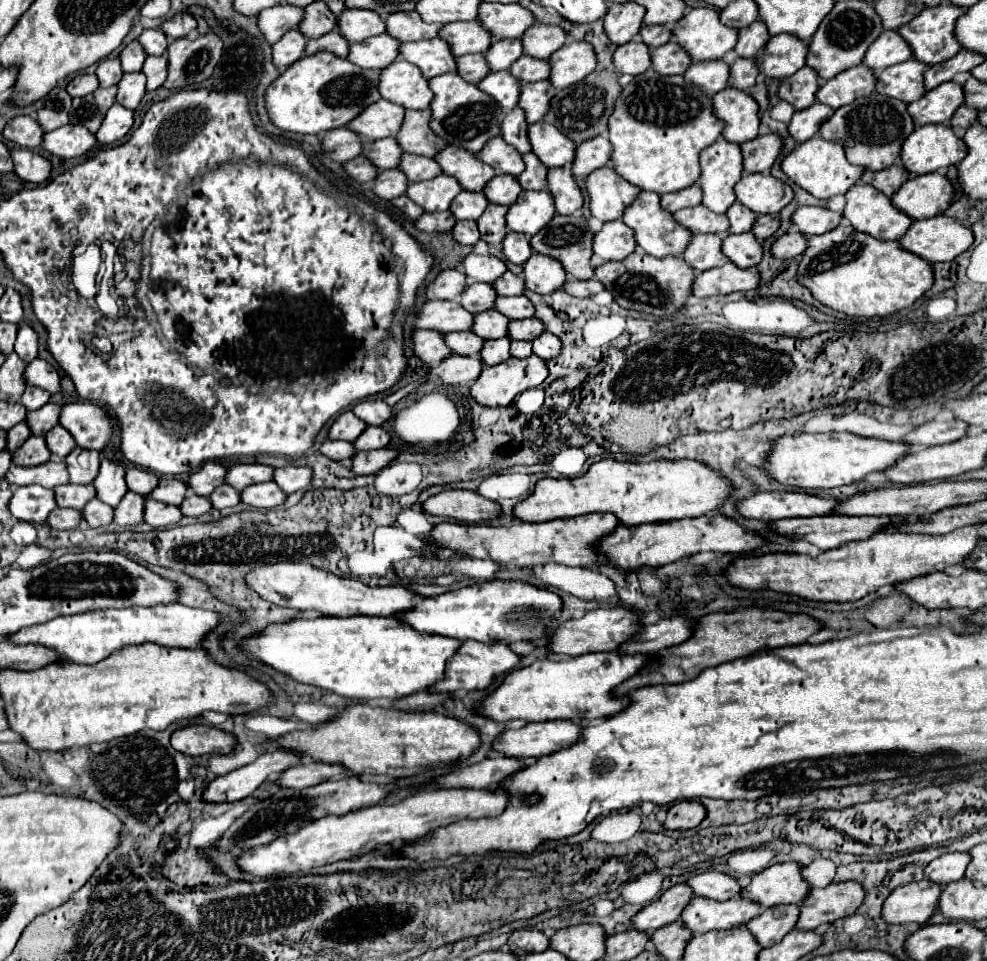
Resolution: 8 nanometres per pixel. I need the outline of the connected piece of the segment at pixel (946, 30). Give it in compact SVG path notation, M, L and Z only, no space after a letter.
M942 2L936 8L922 10L912 22L908 22L906 26L900 26L898 32L912 46L916 60L934 66L934 64L940 64L940 62L950 60L952 56L956 56L962 50L960 42L956 40L956 34L954 34L954 30L956 30L956 18L960 18L960 14L964 14L962 8L952 6L950 2Z

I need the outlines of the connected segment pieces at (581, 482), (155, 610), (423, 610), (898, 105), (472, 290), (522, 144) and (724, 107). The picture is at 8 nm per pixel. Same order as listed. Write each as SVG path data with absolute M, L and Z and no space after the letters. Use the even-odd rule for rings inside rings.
M600 460L578 478L542 478L532 494L512 510L522 522L548 522L556 518L574 518L592 512L610 512L622 526L640 526L652 522L670 522L696 518L718 510L730 494L730 484L712 468L694 460L654 460L654 462L618 462Z
M170 602L168 606L134 606L134 608L108 608L108 610L90 610L74 616L60 616L52 622L40 626L22 628L20 632L8 636L6 640L14 644L40 644L44 648L58 652L58 664L78 662L78 664L96 664L112 654L112 650L122 646L134 646L144 642L156 642L158 646L168 648L196 648L206 632L210 632L218 622L218 616L208 610L182 606Z
M484 582L466 586L440 596L420 598L412 610L404 610L404 624L418 632L440 634L456 640L478 640L478 642L518 642L536 640L546 634L548 624L560 612L562 602L548 590L538 590L524 582ZM528 614L528 616L518 616Z
M870 94L864 98L858 98L856 102L842 106L834 112L832 118L828 118L820 134L824 140L844 140L846 142L846 156L852 164L862 164L866 170L884 170L892 166L900 158L900 146L904 144L904 138L912 134L914 122L908 114L908 104L900 102L896 98L888 98L882 94Z
M476 282L476 284L470 284L464 290L464 294L460 298L460 304L468 312L478 314L478 312L484 312L484 310L492 310L496 298L498 298L498 294L496 294L496 290L492 290L492 284Z
M516 108L508 112L500 128L502 128L502 138L508 144L512 144L520 154L532 152L532 146L528 146L528 122L524 118L524 110Z
M724 88L714 96L714 114L726 122L722 136L728 142L748 142L758 136L760 116L758 102L742 90Z

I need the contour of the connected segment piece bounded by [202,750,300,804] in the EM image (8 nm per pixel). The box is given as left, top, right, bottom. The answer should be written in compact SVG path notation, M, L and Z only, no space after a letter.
M272 750L260 754L254 762L228 772L226 776L214 778L202 794L202 800L208 804L238 802L254 794L254 790L266 782L270 774L280 774L282 770L300 762L300 756L286 750Z

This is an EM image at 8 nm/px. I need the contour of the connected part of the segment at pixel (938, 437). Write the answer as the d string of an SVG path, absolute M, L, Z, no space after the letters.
M940 412L940 417L914 428L908 432L902 442L908 442L908 446L938 446L938 444L948 444L964 436L966 432L964 422L954 420L952 412Z

